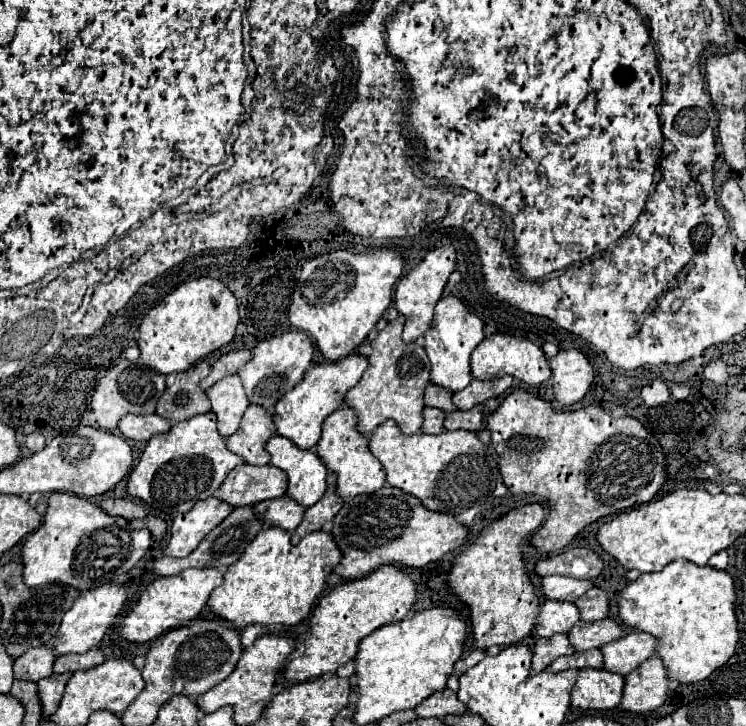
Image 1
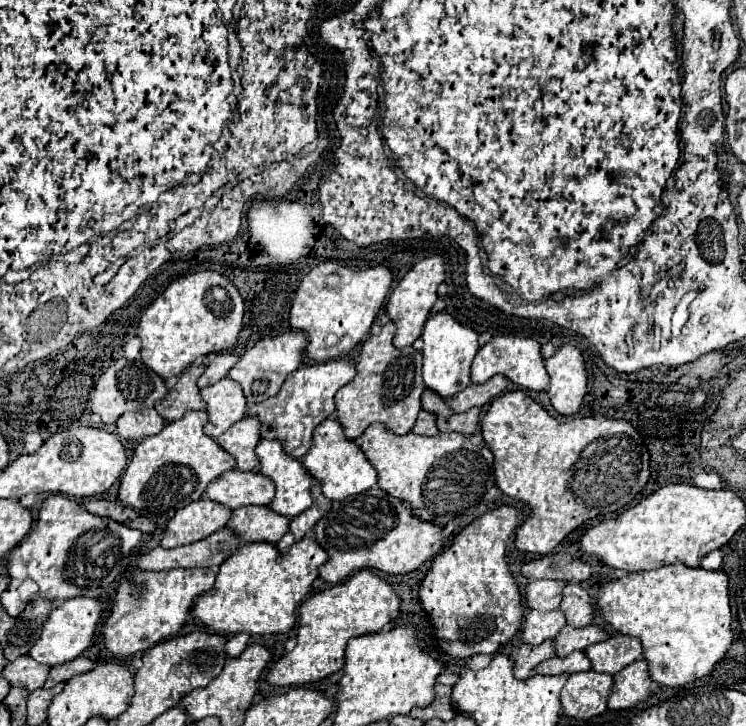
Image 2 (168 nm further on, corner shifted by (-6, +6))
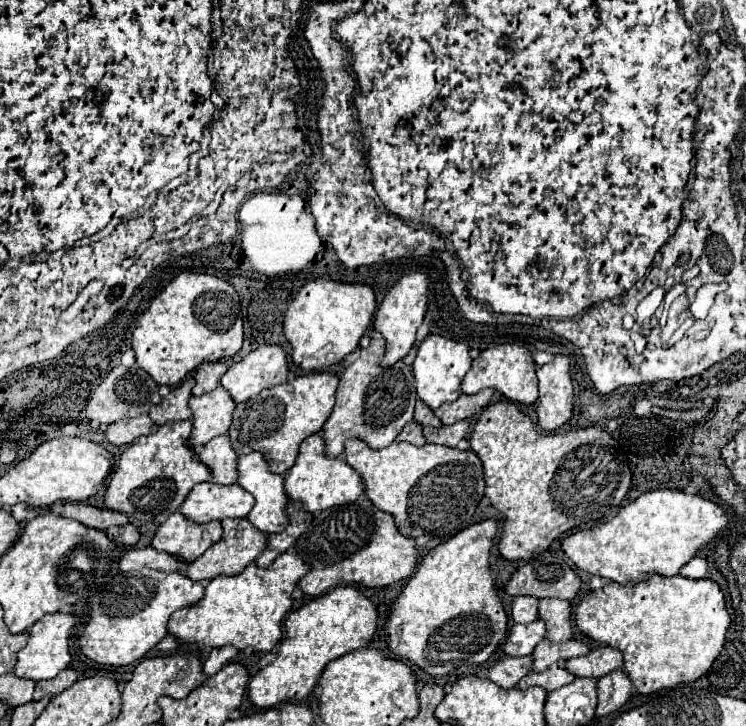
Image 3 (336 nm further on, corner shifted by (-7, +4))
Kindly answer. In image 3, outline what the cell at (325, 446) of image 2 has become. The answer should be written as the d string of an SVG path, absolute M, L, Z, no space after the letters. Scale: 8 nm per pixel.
M319 434L305 438L299 446L299 454L293 468L283 476L283 488L287 498L291 502L301 502L305 512L321 512L331 506L351 504L359 498L359 494L363 494L363 484L359 476L355 476L355 472L351 472L351 468L347 468L343 460L327 458L323 448L325 444Z

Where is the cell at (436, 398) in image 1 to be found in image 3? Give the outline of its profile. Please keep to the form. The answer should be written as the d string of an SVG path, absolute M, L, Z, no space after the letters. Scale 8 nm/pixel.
M417 400L413 420L415 420L417 424L421 424L421 426L433 426L433 428L439 428L439 426L441 426L441 420L439 420L439 418L435 418L433 410L431 410L431 408L427 408L421 400Z

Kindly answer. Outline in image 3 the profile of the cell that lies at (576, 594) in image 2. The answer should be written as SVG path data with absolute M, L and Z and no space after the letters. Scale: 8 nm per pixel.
M539 600L539 620L547 626L547 640L567 642L571 638L571 604L567 600Z

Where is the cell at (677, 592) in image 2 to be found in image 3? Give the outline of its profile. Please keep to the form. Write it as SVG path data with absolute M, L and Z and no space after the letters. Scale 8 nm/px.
M651 576L631 588L609 582L589 592L575 608L579 632L621 650L623 672L643 696L701 678L723 648L729 622L725 596L717 582L683 576Z

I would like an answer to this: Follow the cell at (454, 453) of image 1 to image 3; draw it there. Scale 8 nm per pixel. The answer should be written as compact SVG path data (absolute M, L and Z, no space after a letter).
M347 440L345 444L345 462L361 476L365 496L371 504L395 518L397 530L407 538L427 536L433 540L447 540L461 532L463 528L477 524L479 520L487 518L477 512L477 504L483 498L485 480L483 480L483 466L481 460L471 450L457 450L457 448L443 448L437 444L425 444L423 448L415 448L407 442L393 442L387 448L373 450L367 448L361 440Z

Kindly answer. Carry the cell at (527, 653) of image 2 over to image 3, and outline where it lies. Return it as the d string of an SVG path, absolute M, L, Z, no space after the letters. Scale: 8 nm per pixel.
M523 656L523 658L505 658L499 660L495 666L489 668L487 678L497 684L499 688L515 688L517 682L531 672L531 656Z

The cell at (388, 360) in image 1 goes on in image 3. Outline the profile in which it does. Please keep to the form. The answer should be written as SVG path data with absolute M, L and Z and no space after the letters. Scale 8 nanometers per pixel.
M375 338L367 348L361 348L359 360L349 364L337 386L337 402L323 424L321 436L325 440L327 458L337 458L343 454L343 444L347 438L359 438L369 448L385 448L389 446L397 434L403 430L407 422L413 420L415 408L415 378L411 376L411 366L405 362L397 362L391 368L379 368L379 360L383 358L383 338Z

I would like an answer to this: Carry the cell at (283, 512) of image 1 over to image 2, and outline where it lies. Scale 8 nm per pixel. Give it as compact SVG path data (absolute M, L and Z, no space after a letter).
M244 506L232 512L228 526L242 542L278 542L290 528L290 518L274 512L270 506Z

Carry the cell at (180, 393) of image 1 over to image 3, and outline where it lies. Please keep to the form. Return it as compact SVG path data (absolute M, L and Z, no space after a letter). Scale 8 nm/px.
M185 378L177 388L173 388L161 400L161 404L157 404L155 408L151 408L151 412L149 412L151 420L157 426L173 422L173 420L189 420L191 418L191 410L187 408L187 400L191 396L193 384L195 384L193 378Z

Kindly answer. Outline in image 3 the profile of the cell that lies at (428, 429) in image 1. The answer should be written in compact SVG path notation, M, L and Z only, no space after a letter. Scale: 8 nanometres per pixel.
M415 422L407 424L407 426L399 432L397 442L409 442L409 444L413 444L413 446L423 446L425 440L423 440L423 430L421 430L421 426L415 424Z

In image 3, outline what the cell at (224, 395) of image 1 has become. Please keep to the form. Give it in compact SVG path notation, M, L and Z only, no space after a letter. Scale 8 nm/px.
M215 388L203 396L191 396L189 408L193 410L193 430L189 434L189 446L203 446L207 440L227 434L231 424L231 412L235 410L235 402L223 388Z

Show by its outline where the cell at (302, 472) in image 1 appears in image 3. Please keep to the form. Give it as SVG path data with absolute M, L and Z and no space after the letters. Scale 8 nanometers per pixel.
M251 452L247 456L239 456L237 460L237 484L251 492L253 498L255 498L255 506L251 508L251 512L247 514L247 520L257 528L261 530L263 534L279 534L283 532L283 528L287 528L287 514L285 514L285 508L287 508L287 496L283 492L283 478L281 476L275 476L271 472L267 472L267 462L263 460L263 456L259 456L259 452Z

